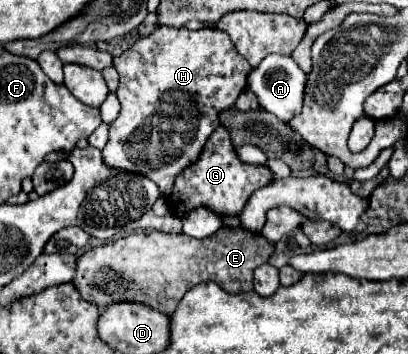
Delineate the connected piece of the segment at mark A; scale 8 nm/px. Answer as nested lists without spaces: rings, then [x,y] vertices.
[[[267,55],[255,69],[251,69],[251,75],[249,75],[249,81],[247,81],[247,89],[251,89],[257,95],[259,105],[263,109],[273,113],[281,121],[289,123],[291,117],[299,115],[299,109],[303,105],[305,73],[287,55]]]

